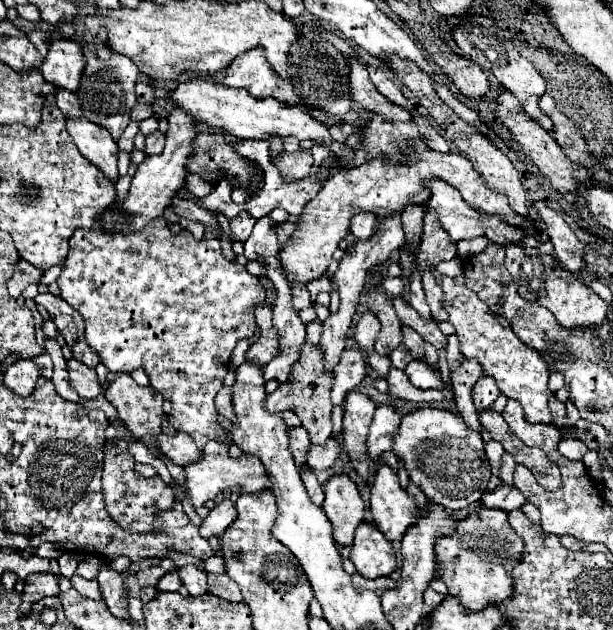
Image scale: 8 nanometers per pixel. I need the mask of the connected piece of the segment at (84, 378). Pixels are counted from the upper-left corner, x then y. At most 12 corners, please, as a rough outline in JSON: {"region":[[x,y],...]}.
{"region":[[69,360],[71,386],[81,398],[105,396],[93,368]]}

